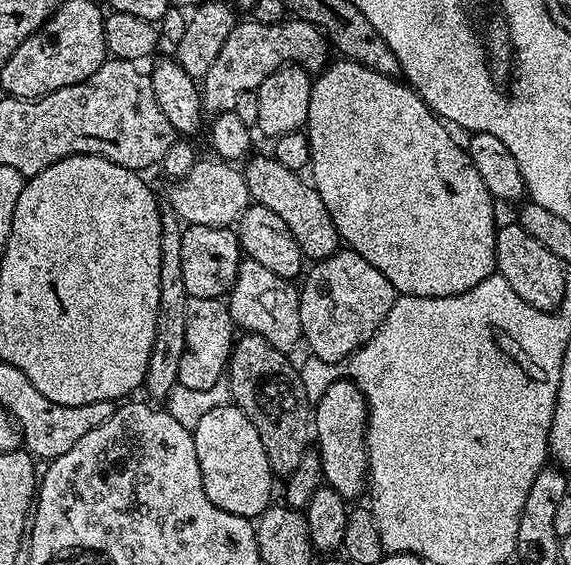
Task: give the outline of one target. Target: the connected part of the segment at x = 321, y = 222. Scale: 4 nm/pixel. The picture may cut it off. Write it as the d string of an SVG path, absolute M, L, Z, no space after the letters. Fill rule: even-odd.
M250 156L244 162L243 172L249 196L254 202L275 211L287 227L291 227L291 235L295 235L295 243L299 243L301 254L310 262L322 261L337 252L342 244L335 223L323 207L323 199L319 199L319 191L302 174L283 167L273 156Z

